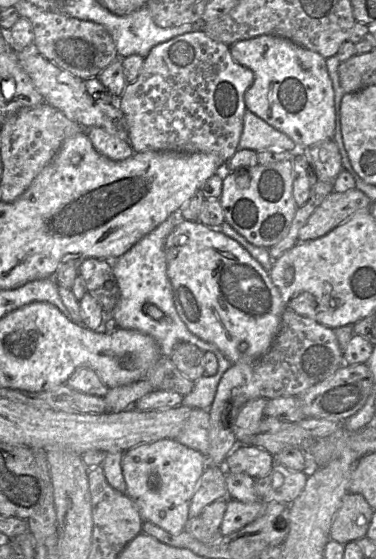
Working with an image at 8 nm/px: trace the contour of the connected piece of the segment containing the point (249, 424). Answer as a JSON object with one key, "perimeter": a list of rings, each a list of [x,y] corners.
{"perimeter":[[[256,398],[247,401],[239,410],[233,424],[232,431],[238,445],[249,445],[252,437],[256,434],[259,424],[264,416],[264,409],[268,400]]]}

